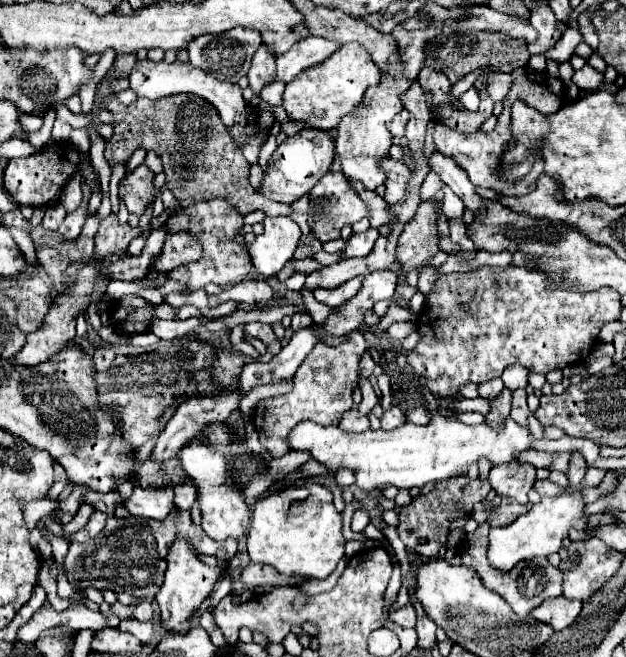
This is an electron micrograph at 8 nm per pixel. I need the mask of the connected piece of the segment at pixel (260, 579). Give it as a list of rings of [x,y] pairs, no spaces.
[[[254,562],[242,570],[240,580],[248,586],[292,586],[296,582],[302,582],[302,578],[284,576],[278,574],[278,570],[274,570],[268,564],[254,564]]]

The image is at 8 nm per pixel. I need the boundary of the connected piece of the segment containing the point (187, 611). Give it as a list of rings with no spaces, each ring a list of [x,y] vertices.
[[[174,542],[168,552],[168,570],[156,602],[160,606],[160,622],[166,630],[174,634],[186,634],[190,630],[190,618],[200,608],[200,604],[212,594],[216,580],[220,578],[224,566],[206,566],[198,560],[198,554],[192,550],[190,542]]]

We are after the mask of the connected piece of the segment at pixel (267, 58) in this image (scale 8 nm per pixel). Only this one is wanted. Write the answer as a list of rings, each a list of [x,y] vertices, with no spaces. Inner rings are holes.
[[[262,46],[256,54],[254,54],[251,66],[248,71],[248,80],[250,80],[250,88],[256,96],[260,96],[262,88],[266,88],[268,84],[274,82],[274,70],[276,70],[276,62],[274,58],[268,54],[268,50]]]

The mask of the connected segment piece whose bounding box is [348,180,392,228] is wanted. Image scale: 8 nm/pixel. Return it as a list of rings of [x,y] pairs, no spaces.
[[[348,180],[350,182],[350,186],[358,192],[358,196],[362,198],[362,202],[368,206],[368,218],[370,218],[370,224],[374,226],[374,228],[378,228],[378,226],[384,226],[384,224],[390,224],[392,222],[392,214],[390,214],[390,210],[386,210],[386,200],[382,198],[382,196],[378,196],[376,192],[372,192],[372,190],[366,190],[364,186],[362,186],[362,182],[358,182],[358,180]]]

